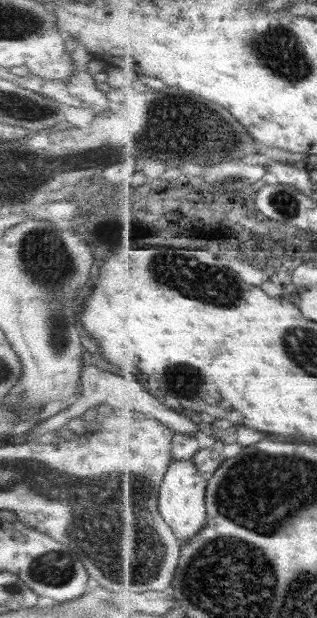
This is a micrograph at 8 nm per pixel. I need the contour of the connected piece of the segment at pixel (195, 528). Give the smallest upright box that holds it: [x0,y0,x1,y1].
[159,460,209,543]

